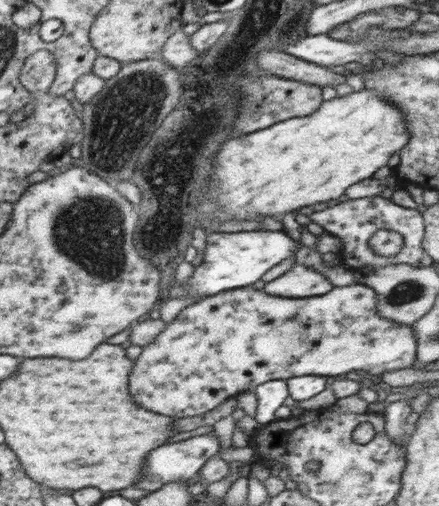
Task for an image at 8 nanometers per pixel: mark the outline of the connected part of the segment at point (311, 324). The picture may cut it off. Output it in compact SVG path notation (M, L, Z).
M335 284L332 291L315 297L303 297L301 299L290 299L289 297L276 297L253 287L242 287L228 290L227 292L217 293L215 296L204 298L197 303L189 305L183 309L172 322L169 322L165 329L157 335L157 339L143 346L143 351L139 359L135 361L129 377L129 393L137 405L143 405L143 409L159 413L159 415L179 419L181 417L203 416L207 411L215 409L229 397L234 397L247 390L253 390L255 387L266 383L267 381L282 378L283 380L291 377L301 376L325 376L333 379L337 376L351 373L352 371L363 370L373 375L382 376L383 372L392 372L405 368L413 368L417 360L417 337L413 331L413 325L401 325L380 317L377 313L377 295L373 288L365 284L343 285Z

